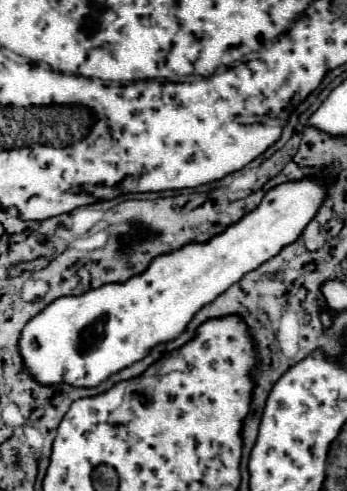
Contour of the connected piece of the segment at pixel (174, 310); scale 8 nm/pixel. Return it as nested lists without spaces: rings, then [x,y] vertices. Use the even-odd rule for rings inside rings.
[[[303,177],[303,181],[275,185],[265,193],[257,209],[243,215],[223,233],[211,237],[211,241],[183,245],[183,249],[157,255],[145,271],[133,275],[125,283],[105,283],[99,289],[85,291],[83,295],[55,299],[21,331],[19,351],[27,371],[43,385],[69,383],[73,387],[97,387],[109,375],[143,359],[157,343],[175,339],[203,305],[211,303],[217,295],[229,289],[243,275],[257,269],[261,263],[279,255],[279,249],[297,241],[299,233],[303,233],[311,217],[319,211],[323,197],[327,197],[327,181],[323,181],[323,177]]]

